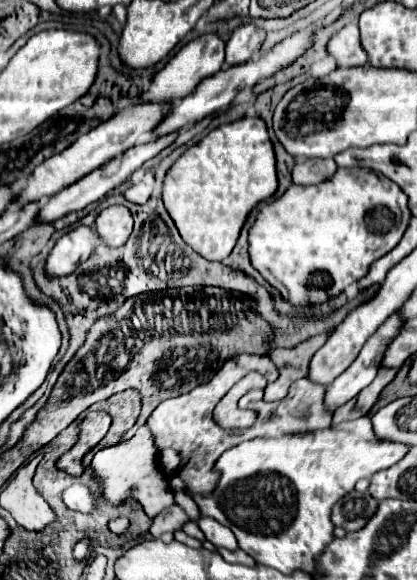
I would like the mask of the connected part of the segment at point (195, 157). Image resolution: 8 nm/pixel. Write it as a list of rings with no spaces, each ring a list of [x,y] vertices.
[[[240,118],[212,130],[188,148],[166,172],[162,202],[182,240],[210,262],[222,262],[234,248],[248,212],[278,188],[274,148],[264,120]]]

